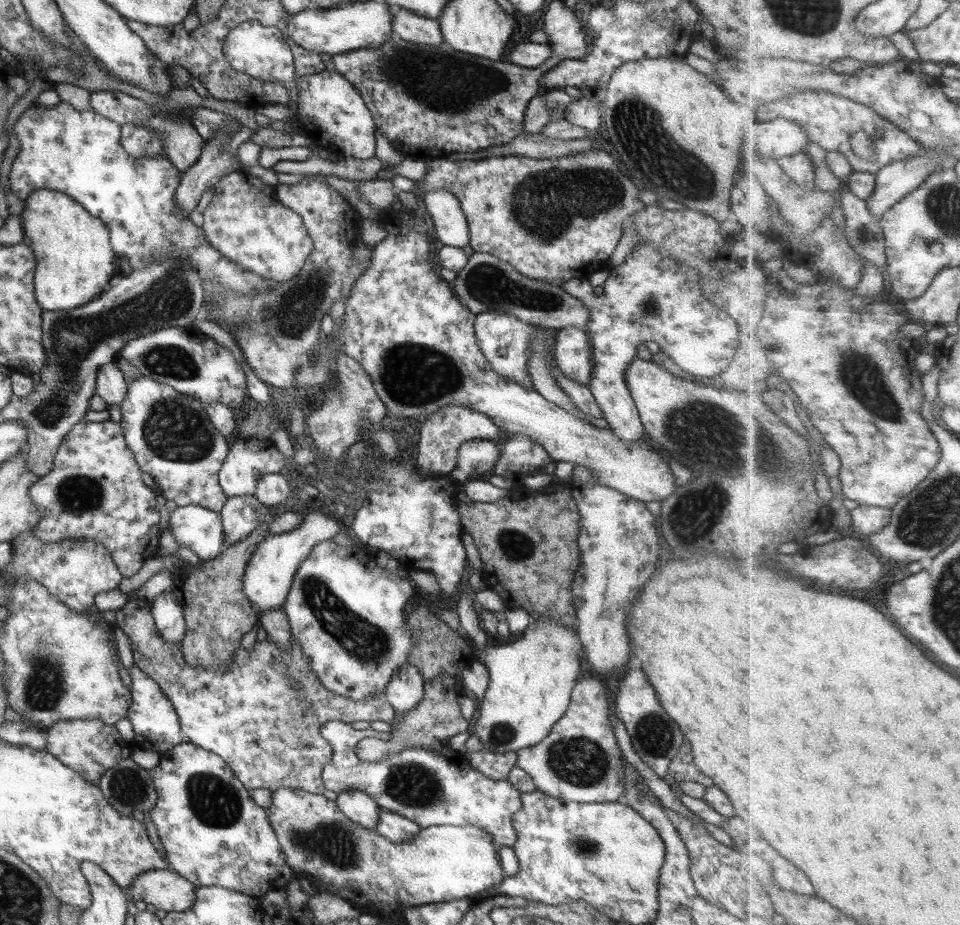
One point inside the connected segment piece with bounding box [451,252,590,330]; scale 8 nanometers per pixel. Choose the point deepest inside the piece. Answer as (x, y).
(487, 284)

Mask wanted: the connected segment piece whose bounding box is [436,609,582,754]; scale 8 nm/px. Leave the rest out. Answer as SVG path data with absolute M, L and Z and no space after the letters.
M443 609L438 613L441 620L468 641L474 659L480 660L489 672L490 683L484 698L477 705L470 727L470 732L482 742L483 751L498 754L517 752L543 742L552 731L552 726L562 719L569 708L572 690L582 676L579 661L582 644L578 640L578 632L552 618L540 616L533 618L519 640L478 650L474 640L461 626L457 611Z

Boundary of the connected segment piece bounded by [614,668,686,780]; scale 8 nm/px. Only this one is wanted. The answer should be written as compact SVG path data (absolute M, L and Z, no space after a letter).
M640 668L630 670L624 680L618 684L618 694L616 694L614 706L616 706L617 718L624 724L631 736L631 746L638 757L658 777L667 780L669 764L678 755L686 740L676 722L662 710L654 687L650 685L644 670Z

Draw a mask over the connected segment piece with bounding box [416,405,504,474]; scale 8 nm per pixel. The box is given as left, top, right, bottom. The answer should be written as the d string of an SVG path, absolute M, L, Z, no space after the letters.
M446 405L430 414L428 419L422 421L420 440L418 440L418 457L416 467L425 473L449 474L456 468L458 447L462 442L480 440L501 440L504 435L494 421L486 414L458 405Z

